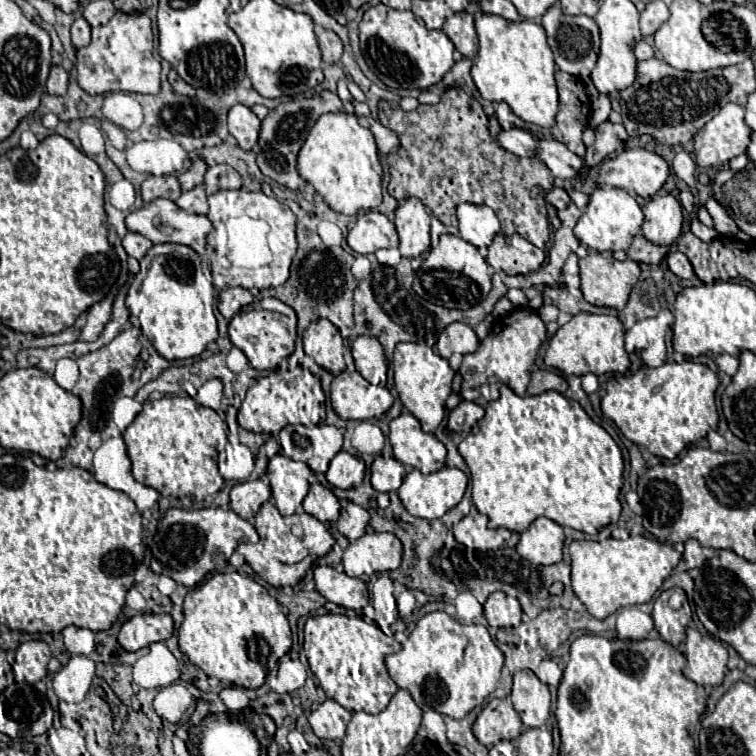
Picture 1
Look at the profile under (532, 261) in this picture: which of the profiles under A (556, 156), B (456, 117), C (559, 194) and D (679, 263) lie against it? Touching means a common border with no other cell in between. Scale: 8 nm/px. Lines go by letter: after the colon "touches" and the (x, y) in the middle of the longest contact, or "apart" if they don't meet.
A: apart
B: touches (522, 238)
C: apart
D: apart

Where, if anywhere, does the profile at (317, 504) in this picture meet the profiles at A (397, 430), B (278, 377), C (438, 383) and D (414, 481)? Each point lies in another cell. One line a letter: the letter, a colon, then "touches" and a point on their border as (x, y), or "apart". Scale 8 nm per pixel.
A: apart
B: apart
C: apart
D: apart

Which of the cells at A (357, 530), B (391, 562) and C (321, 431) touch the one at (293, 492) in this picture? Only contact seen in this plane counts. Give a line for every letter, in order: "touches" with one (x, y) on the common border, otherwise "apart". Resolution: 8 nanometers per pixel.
A: apart
B: apart
C: touches (299, 460)

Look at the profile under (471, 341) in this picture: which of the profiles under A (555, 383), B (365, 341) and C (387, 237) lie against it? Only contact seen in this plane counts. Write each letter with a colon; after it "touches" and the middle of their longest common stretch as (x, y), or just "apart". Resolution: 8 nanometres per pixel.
A: apart
B: apart
C: apart

